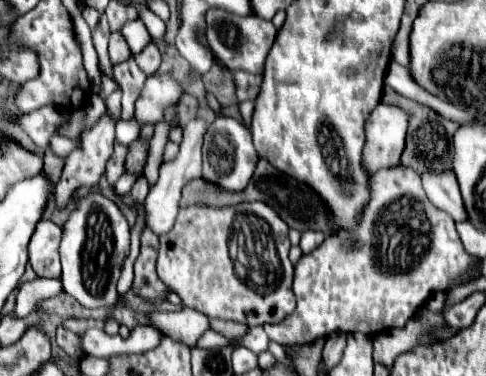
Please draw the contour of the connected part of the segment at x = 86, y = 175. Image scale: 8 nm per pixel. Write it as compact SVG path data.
M110 114L102 116L102 120L88 132L82 134L82 148L80 152L72 152L68 158L66 158L66 166L62 170L62 176L60 176L60 182L56 184L54 188L54 196L56 196L56 208L58 210L64 210L70 202L70 198L74 196L76 188L96 188L102 174L104 174L104 168L106 168L106 162L110 160L112 156L112 144L114 144L114 122L110 118Z

